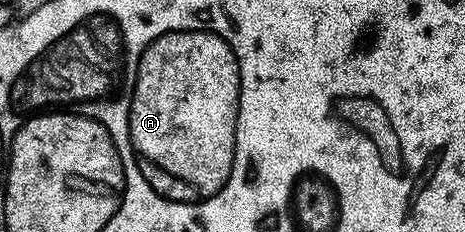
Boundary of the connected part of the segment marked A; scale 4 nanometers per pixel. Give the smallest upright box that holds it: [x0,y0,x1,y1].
[124,27,244,207]

